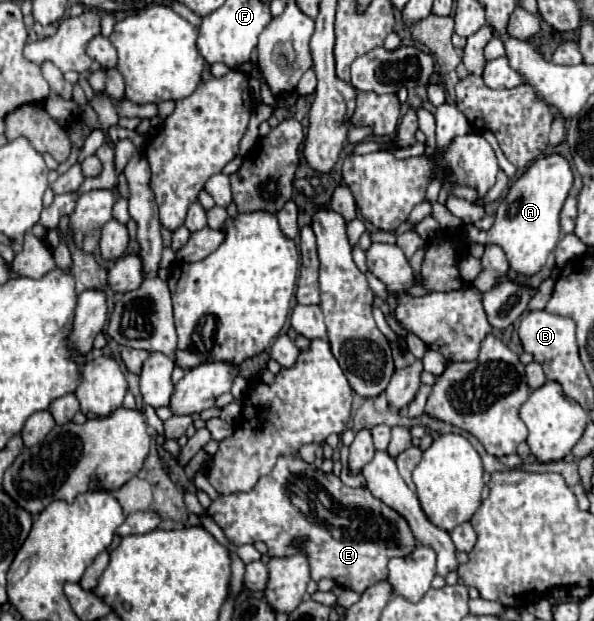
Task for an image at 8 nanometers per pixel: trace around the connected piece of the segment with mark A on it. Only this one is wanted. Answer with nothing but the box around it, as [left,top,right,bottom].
[463,155,574,277]

